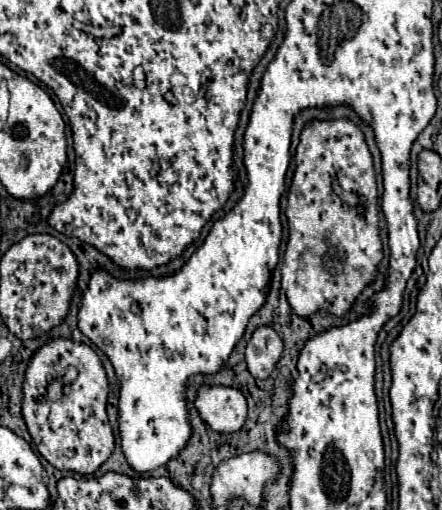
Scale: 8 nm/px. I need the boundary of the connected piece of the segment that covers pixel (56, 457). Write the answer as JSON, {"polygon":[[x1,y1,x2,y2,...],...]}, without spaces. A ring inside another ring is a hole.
{"polygon":[[70,338,46,342,30,358,22,390,22,414,40,456,58,470,74,470,80,474,96,472,114,450,114,432,106,416,108,378,98,354,90,346],[68,366,78,370,76,380,62,386,62,396,58,400,46,400,48,384,60,378]]}

